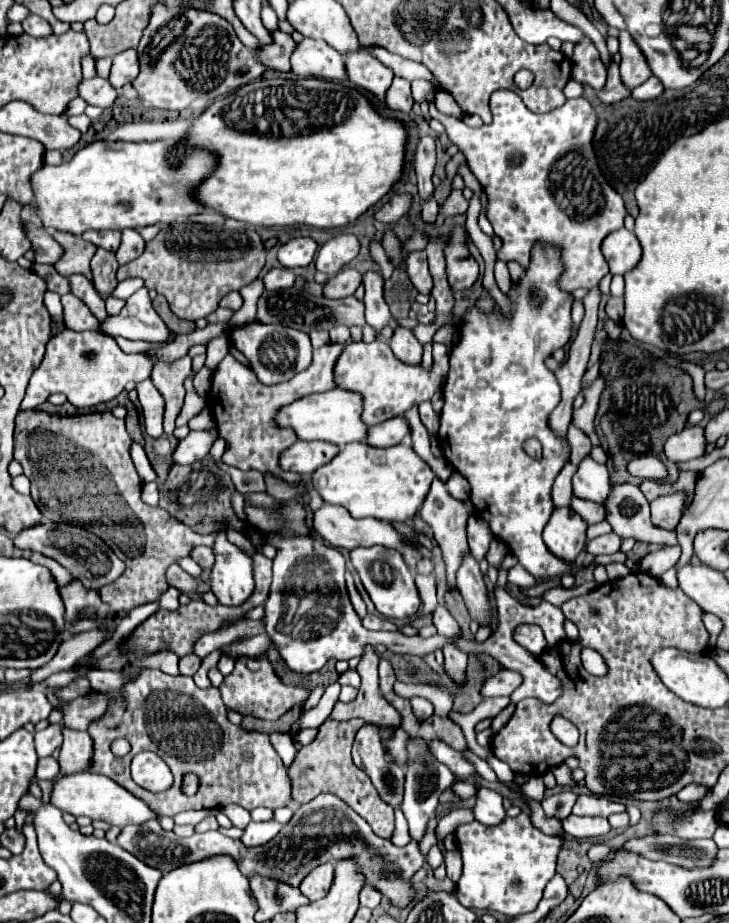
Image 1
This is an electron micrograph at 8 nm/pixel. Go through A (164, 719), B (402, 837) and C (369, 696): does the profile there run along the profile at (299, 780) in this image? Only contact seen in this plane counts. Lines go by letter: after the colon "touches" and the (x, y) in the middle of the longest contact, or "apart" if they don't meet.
A: touches (290, 784)
B: touches (394, 824)
C: touches (348, 719)

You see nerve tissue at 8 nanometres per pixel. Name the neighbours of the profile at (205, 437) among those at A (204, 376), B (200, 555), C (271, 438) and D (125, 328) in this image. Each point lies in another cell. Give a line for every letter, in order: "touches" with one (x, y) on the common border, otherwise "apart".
A: apart
B: apart
C: touches (218, 432)
D: apart

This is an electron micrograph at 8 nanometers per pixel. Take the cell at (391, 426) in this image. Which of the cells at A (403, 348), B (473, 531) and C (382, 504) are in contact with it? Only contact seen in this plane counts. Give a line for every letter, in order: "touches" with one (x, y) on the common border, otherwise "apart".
A: apart
B: apart
C: touches (384, 447)

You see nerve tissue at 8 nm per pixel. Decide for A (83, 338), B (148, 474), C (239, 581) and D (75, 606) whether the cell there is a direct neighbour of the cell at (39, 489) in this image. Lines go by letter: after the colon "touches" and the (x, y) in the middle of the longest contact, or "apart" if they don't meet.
A: touches (28, 408)
B: touches (134, 464)
C: touches (215, 539)
D: touches (100, 598)

